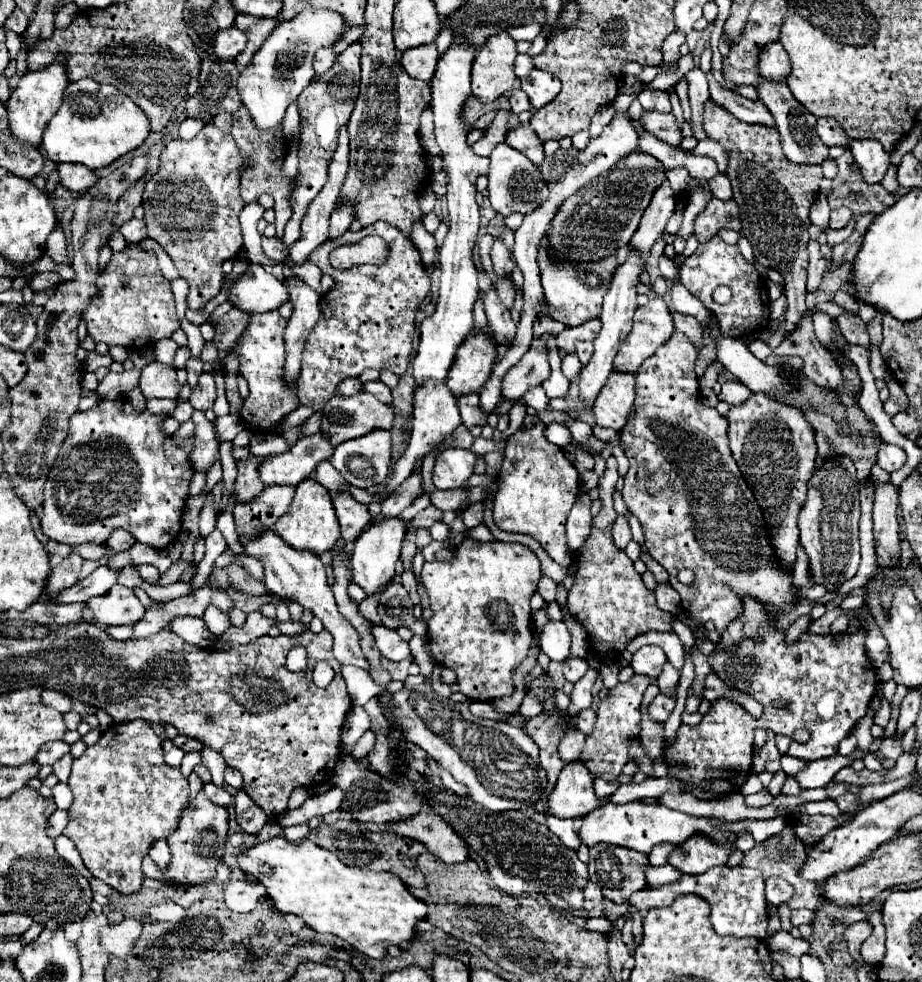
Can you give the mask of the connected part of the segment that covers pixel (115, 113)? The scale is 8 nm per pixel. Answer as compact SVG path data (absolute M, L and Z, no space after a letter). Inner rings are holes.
M81 78L67 84L63 104L43 134L43 148L53 162L79 162L99 170L143 144L149 132L147 116L129 96L115 86Z

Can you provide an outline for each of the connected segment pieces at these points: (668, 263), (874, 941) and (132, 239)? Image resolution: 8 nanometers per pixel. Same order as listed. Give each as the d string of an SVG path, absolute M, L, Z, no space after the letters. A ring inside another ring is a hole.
M665 254L659 258L659 270L661 270L661 274L665 276L665 278L669 278L669 280L675 280L675 266L673 266L673 260L671 258L667 258Z
M875 912L869 922L873 924L873 934L863 942L861 946L861 956L867 964L881 964L881 960L885 958L885 928L881 922L881 912Z
M131 218L129 222L125 222L121 226L121 234L125 236L127 244L137 244L139 240L143 240L147 236L145 232L145 222L143 220L137 220L137 218Z

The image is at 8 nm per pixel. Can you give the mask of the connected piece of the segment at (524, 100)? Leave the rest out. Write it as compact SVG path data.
M515 88L515 90L511 92L509 102L511 102L511 112L513 112L513 114L519 114L519 112L523 112L523 110L531 110L529 96L525 96L525 92L523 92L521 88Z

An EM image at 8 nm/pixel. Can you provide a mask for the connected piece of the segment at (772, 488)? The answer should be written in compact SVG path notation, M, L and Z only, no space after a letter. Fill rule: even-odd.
M751 394L747 402L731 406L727 418L733 458L751 486L761 510L765 512L775 554L783 566L793 566L795 548L799 544L797 514L805 502L807 480L815 468L817 456L813 426L801 410L781 404L765 394Z

